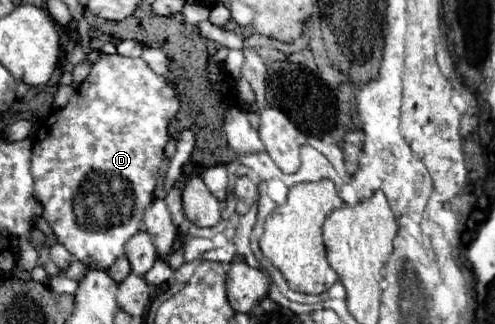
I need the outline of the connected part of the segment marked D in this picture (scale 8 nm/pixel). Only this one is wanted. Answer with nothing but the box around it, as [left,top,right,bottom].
[31,54,179,270]

